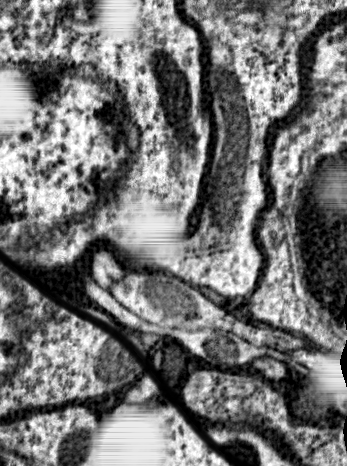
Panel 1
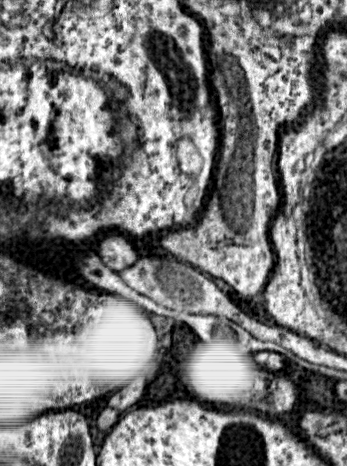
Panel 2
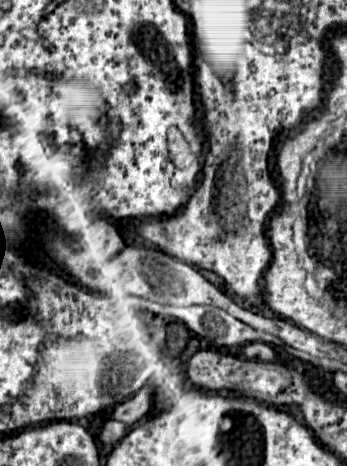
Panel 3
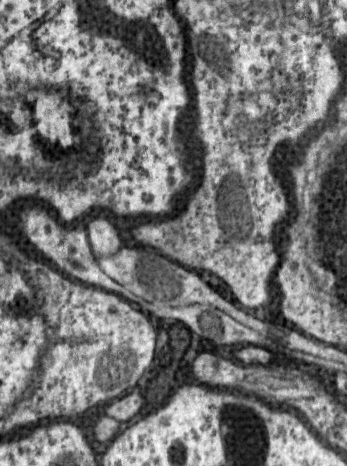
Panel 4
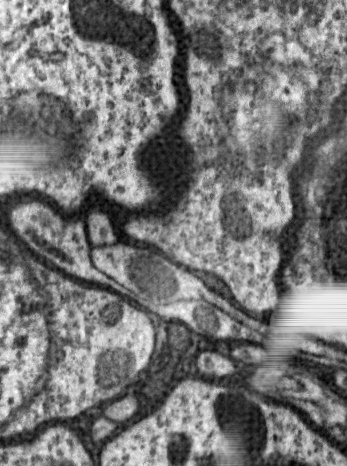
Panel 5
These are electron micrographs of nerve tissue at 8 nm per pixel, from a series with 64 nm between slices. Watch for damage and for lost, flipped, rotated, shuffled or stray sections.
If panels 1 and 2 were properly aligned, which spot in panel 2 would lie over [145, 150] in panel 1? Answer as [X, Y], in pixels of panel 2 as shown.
[155, 147]

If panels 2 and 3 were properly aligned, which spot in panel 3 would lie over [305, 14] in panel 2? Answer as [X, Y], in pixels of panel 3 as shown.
[303, 7]

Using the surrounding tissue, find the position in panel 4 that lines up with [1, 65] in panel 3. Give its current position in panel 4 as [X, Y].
[5, 69]

